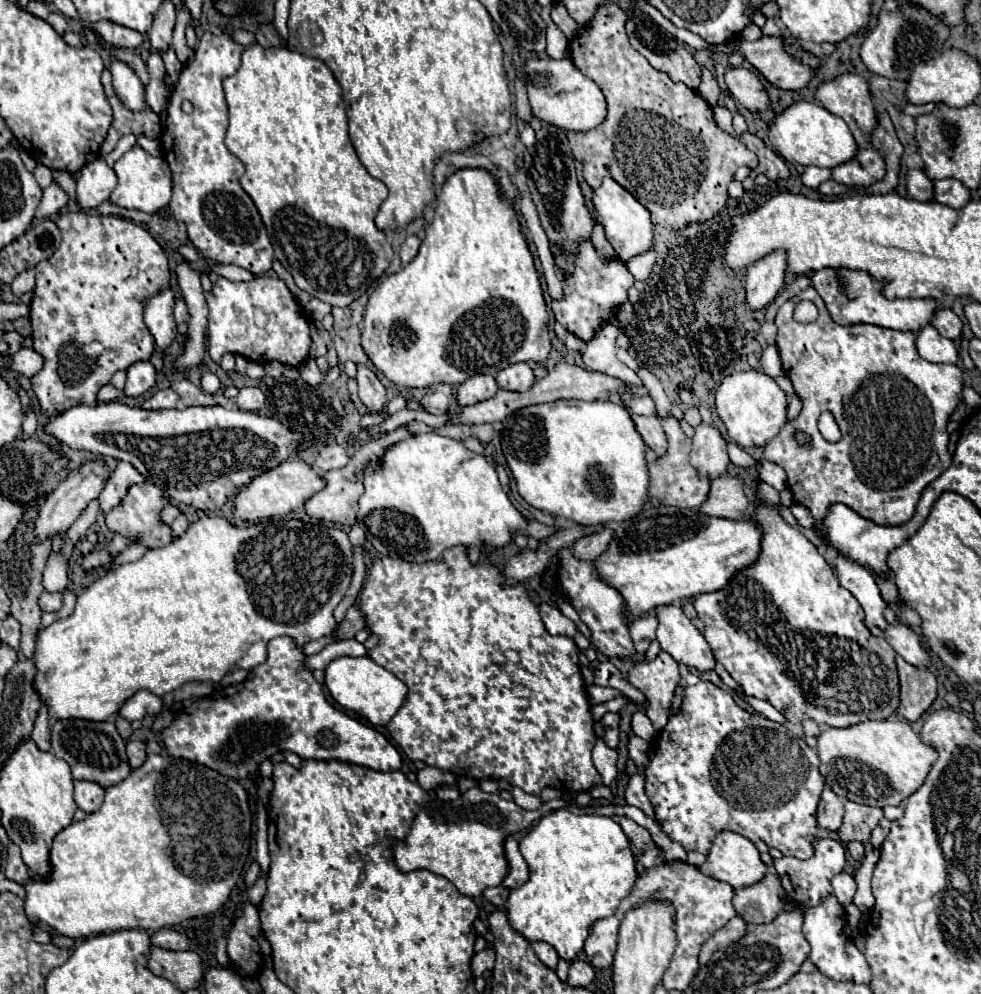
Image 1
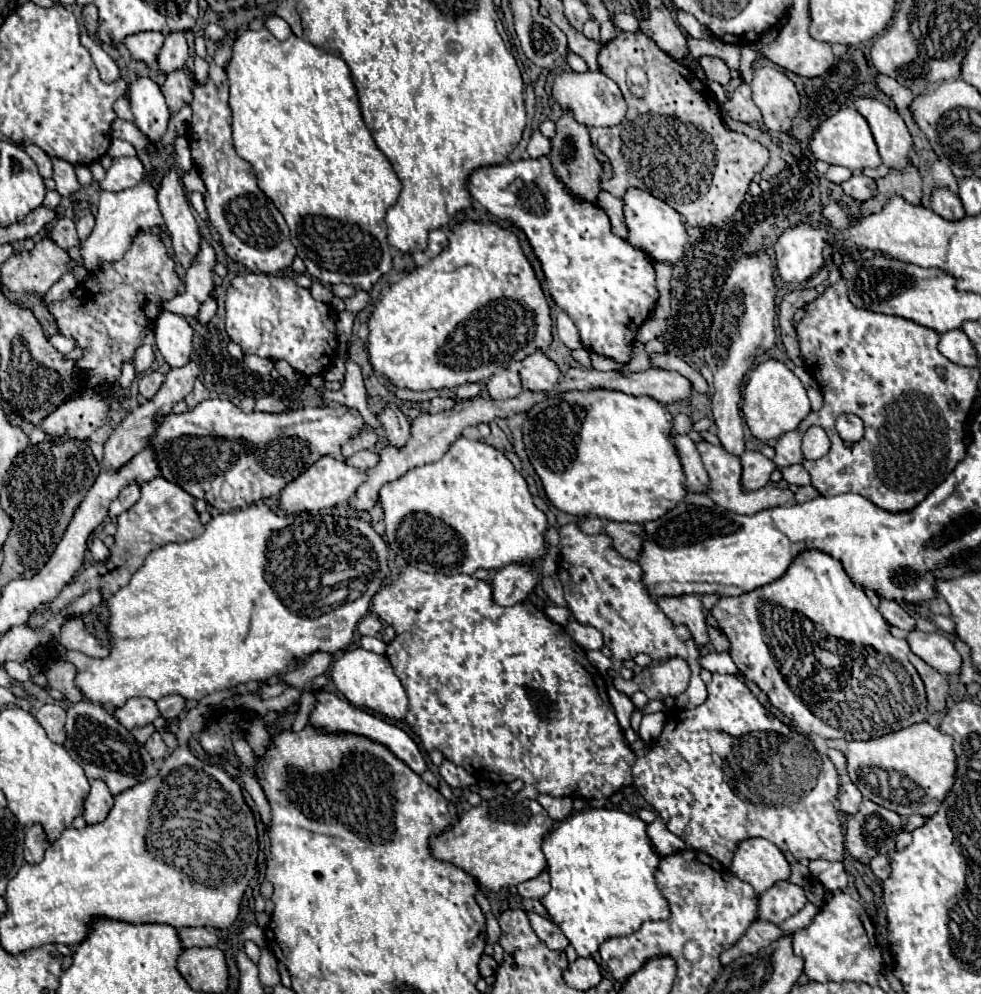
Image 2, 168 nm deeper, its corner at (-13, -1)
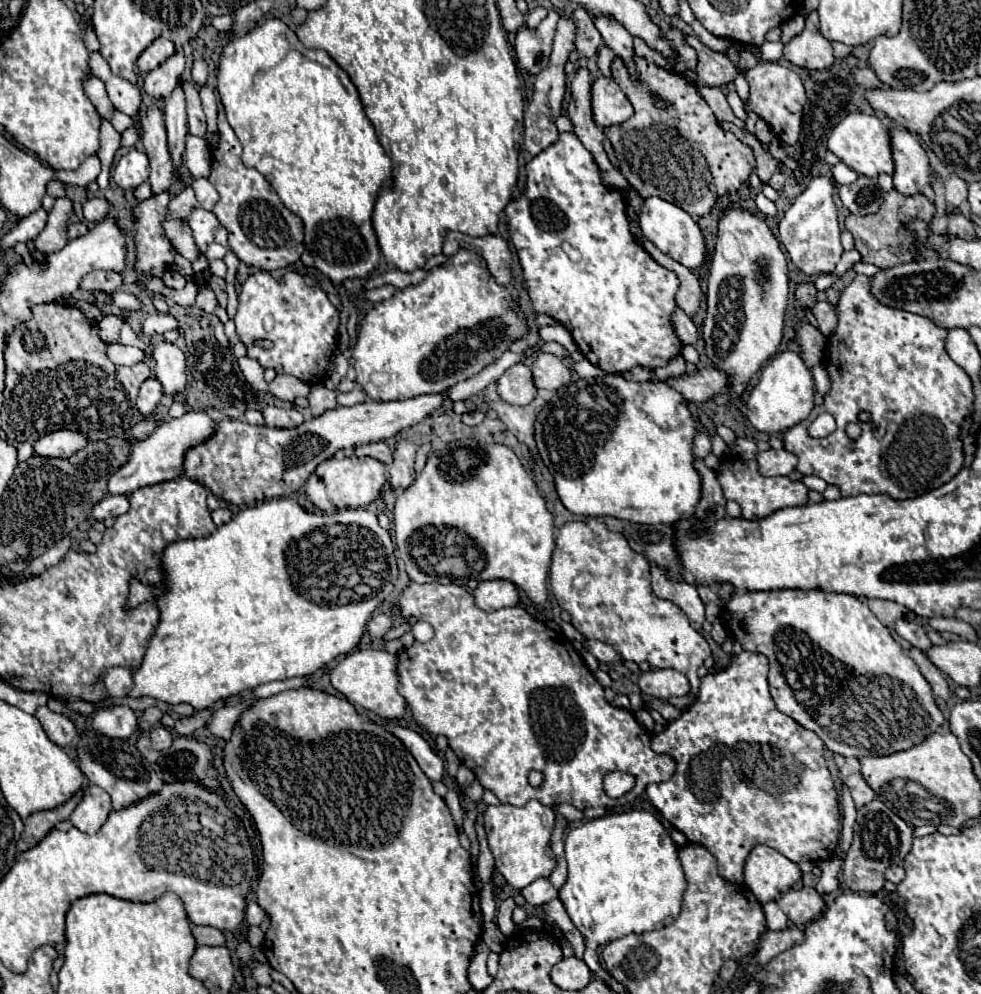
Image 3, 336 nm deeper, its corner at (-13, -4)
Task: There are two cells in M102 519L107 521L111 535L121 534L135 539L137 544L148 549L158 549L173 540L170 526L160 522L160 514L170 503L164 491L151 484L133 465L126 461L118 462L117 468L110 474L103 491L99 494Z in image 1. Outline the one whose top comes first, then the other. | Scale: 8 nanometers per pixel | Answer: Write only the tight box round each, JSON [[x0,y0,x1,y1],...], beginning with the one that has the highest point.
[[99,461,146,515],[102,481,173,549]]

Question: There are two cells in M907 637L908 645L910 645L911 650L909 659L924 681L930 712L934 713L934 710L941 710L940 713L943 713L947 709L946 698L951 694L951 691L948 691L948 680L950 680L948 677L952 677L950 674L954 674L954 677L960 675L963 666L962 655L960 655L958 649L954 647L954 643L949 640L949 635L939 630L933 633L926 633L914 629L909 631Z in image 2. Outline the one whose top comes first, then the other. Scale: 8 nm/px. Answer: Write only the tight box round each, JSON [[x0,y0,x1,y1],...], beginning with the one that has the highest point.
[[907,629,963,677],[909,653,951,713]]

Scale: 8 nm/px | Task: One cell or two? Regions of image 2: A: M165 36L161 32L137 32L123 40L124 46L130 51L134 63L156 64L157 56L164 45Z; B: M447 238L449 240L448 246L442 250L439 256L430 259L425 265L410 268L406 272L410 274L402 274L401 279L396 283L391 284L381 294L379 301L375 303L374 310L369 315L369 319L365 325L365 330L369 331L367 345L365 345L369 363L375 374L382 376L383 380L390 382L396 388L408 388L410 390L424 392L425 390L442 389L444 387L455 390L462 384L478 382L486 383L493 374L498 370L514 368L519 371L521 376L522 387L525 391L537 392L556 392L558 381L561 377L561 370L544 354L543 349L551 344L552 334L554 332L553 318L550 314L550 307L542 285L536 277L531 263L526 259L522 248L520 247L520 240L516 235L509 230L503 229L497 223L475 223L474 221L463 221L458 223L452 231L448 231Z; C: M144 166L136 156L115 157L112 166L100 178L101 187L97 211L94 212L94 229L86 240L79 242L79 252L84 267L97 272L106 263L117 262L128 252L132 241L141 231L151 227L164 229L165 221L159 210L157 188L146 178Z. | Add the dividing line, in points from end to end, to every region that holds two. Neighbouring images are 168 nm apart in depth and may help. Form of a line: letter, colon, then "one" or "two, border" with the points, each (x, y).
A: one
B: two, border (542, 350), (537, 348), (527, 355), (517, 365), (517, 368)
C: two, border (145, 178), (135, 186), (130, 186), (122, 191), (102, 190)

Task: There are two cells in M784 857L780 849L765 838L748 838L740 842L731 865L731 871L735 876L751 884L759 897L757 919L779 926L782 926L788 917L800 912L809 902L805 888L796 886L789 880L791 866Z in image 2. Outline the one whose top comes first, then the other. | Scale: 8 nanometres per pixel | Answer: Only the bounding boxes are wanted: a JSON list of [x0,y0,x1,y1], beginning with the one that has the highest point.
[[731,838,791,897],[757,880,807,926]]

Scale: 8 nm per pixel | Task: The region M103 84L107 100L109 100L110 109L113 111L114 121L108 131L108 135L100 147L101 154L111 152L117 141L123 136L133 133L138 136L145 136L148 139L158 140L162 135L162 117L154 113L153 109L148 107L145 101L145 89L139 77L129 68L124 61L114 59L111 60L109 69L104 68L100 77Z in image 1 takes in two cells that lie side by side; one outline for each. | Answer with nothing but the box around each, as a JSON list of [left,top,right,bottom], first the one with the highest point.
[[109,60,147,111],[100,68,163,154]]

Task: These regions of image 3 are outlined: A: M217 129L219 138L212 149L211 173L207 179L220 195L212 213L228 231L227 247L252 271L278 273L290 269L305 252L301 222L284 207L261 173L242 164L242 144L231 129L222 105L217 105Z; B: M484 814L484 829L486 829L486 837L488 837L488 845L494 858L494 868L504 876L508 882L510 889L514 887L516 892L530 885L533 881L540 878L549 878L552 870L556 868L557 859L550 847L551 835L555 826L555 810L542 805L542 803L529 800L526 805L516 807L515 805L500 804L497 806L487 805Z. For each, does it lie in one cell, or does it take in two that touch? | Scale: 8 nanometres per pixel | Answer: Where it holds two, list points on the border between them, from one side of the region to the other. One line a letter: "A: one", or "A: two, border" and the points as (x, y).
A: one
B: one

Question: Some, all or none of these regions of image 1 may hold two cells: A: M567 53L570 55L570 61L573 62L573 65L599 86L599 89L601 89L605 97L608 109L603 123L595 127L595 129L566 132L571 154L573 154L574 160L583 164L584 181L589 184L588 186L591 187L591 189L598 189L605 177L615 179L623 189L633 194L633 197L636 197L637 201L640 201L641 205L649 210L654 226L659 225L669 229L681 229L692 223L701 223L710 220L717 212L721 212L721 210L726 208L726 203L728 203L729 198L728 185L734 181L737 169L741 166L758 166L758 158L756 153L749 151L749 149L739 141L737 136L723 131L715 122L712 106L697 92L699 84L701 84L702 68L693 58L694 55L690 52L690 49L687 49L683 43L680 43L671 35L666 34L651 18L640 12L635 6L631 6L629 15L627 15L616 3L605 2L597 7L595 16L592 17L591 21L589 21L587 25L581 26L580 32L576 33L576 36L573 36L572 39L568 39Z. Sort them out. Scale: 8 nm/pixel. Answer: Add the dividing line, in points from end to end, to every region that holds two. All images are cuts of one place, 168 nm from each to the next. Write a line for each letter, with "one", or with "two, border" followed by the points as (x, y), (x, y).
A: two, border (628, 15), (625, 31), (630, 44), (652, 66), (674, 81), (682, 82), (696, 90)

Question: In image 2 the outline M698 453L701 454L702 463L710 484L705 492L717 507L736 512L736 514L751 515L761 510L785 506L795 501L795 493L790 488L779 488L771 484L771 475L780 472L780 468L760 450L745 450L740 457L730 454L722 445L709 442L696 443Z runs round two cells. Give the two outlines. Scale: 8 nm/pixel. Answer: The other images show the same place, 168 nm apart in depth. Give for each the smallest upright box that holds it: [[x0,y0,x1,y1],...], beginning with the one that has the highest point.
[[696,442,795,515],[740,450,780,490]]

